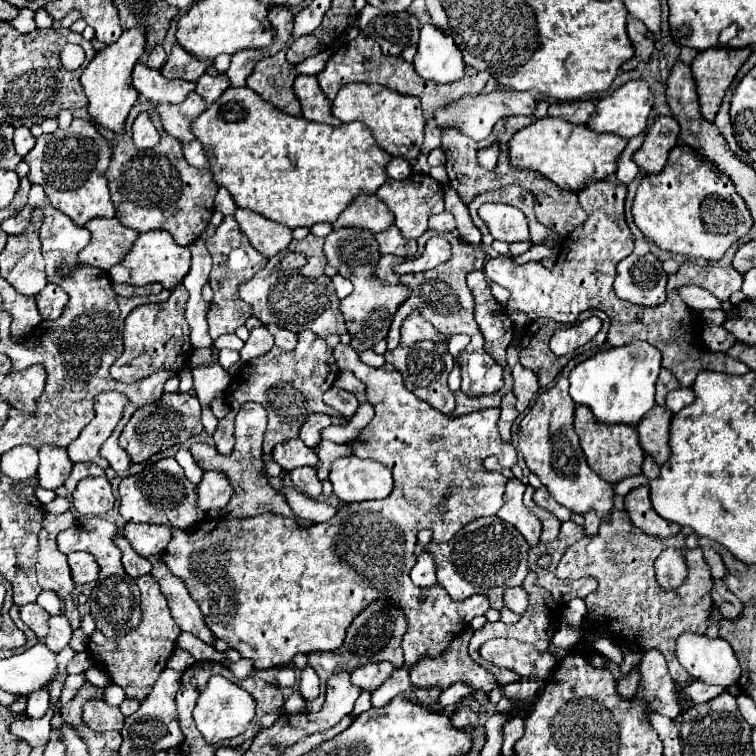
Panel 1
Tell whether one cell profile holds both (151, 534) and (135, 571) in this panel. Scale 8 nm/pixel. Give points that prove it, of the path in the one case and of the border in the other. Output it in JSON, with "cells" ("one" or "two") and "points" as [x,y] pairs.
{"cells":"two","points":[[120,533],[123,535],[123,538],[126,538],[132,544],[133,550],[136,551],[138,555],[141,555],[145,558],[149,558]]}

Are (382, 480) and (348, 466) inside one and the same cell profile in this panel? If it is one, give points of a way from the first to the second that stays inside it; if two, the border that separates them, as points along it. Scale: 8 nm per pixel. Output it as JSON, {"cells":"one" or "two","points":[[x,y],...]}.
{"cells":"one","points":[[365,465]]}

